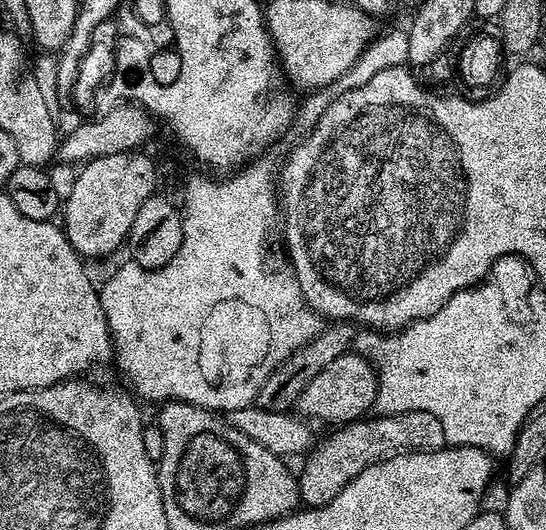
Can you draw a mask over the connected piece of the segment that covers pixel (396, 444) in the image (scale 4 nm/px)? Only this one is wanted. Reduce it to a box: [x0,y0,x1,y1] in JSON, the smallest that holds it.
[298,412,445,508]

